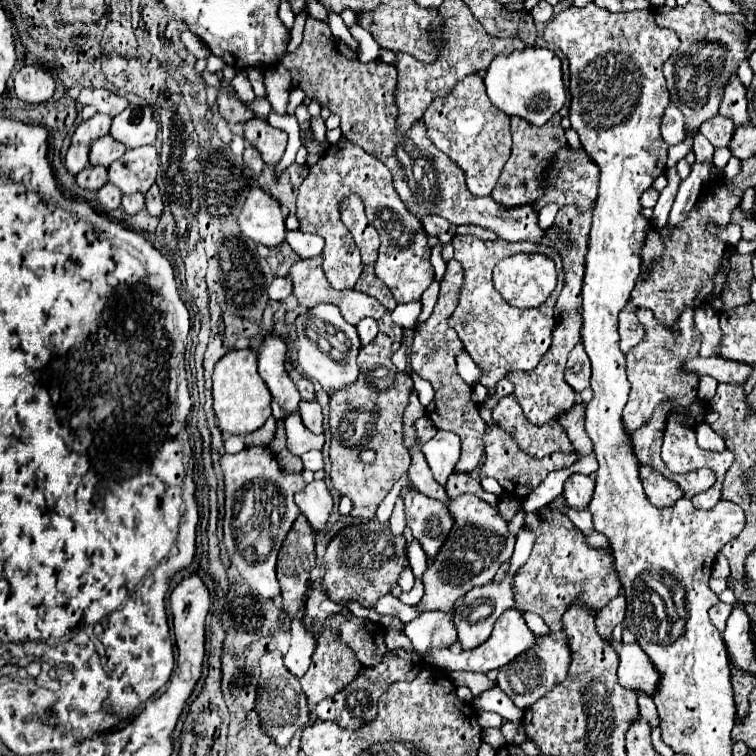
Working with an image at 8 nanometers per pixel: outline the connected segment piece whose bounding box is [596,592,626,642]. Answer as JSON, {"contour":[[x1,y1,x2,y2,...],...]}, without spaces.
{"contour":[[620,592,612,602,608,602,608,604,596,614,596,632,600,634,600,638,604,638,606,642,612,642,612,640,610,640,612,628,614,628,616,624,622,624,622,622,624,622,624,612,626,612,626,598,624,598,624,594]]}

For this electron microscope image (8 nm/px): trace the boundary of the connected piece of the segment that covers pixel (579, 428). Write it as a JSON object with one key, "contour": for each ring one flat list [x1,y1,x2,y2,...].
{"contour":[[576,404,572,410,562,414,558,418,558,424,566,428,568,438,580,456,588,456,592,452,592,442,584,430,584,406,582,404]]}

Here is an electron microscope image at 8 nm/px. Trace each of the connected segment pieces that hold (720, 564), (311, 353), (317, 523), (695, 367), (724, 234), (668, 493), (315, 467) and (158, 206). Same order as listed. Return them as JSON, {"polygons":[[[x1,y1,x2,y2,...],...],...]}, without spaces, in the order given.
{"polygons":[[[718,554,715,558,714,564,712,566,711,576,713,578,724,578,728,579,730,577,730,568,728,560,721,554]],[[320,304,320,306,310,308,306,314,298,316,296,334,298,334,298,364,300,364,302,372,308,378,316,380,330,396,336,390,342,390,356,382,358,372,360,372,358,364,356,364,356,356,358,356,362,344,360,344,356,328,350,326,348,322,344,322,344,318,336,306]],[[314,480,304,490,296,492,294,502,300,508,300,512,306,516,306,520,310,522,314,532,324,530,328,516,332,512,332,504,334,504,332,494,328,492,324,480]],[[710,356,710,358,692,358,684,362,684,370,696,376,710,376,716,382,730,382,730,384,740,384,746,382,748,376,752,374,752,366,740,364,740,362,730,362,720,356]],[[730,224,730,226,724,228,724,230,718,228,716,234,720,236,720,240,722,240,724,244,728,244,728,246,736,246,736,244,740,242,740,238,742,238,742,228,740,228,738,224]],[[642,466,640,476,642,476,642,482,644,482,644,490,646,490,648,500,658,508,674,506,676,500,680,500,684,496,676,482,668,480,666,476,652,470,650,466]],[[312,450,312,452,306,452,300,456,302,462,304,462,304,468,306,470,312,470,312,472,318,472,324,468,324,462,322,462,322,452,320,450]],[[154,184,148,192,146,192,146,210,152,214,152,216,160,216,162,214,162,208,164,208,164,204,162,204,162,196,160,196,160,190,158,190,158,186]]]}

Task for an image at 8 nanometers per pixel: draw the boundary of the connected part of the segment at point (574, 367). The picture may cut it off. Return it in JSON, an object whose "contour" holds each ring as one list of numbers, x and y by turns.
{"contour":[[576,344,574,350,568,356,566,372,564,372,566,382,576,390,582,392,590,386,590,370,588,370,588,354,582,344]]}

